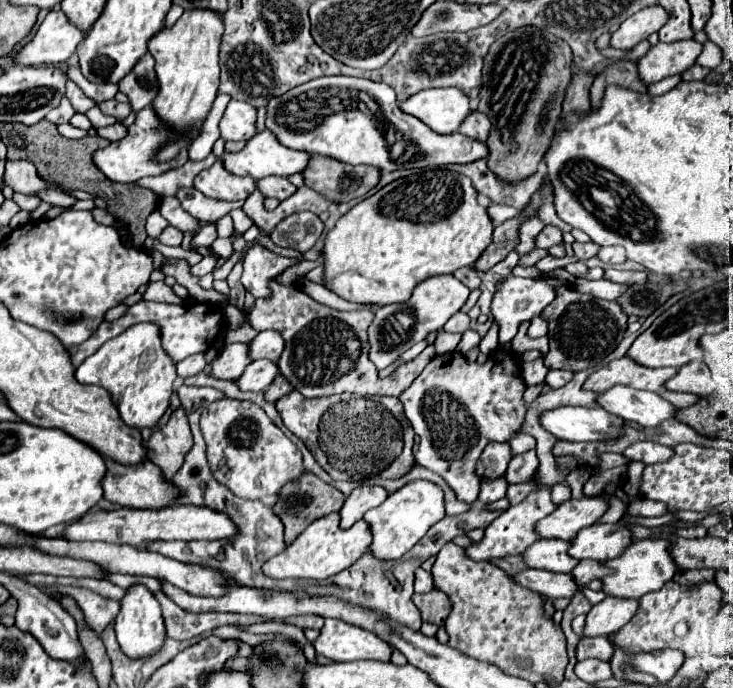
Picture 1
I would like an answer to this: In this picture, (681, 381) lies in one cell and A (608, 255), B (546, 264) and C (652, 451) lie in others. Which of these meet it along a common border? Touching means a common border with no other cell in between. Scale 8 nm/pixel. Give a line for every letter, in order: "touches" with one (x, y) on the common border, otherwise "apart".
A: apart
B: apart
C: apart

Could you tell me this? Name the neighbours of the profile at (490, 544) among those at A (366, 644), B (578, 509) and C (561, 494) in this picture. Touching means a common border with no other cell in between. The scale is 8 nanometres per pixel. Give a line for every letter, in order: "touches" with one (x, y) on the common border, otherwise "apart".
A: apart
B: touches (543, 518)
C: touches (551, 498)

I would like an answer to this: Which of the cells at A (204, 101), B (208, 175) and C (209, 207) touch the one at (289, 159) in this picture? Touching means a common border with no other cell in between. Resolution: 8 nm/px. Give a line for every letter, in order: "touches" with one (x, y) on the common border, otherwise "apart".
A: apart
B: touches (234, 173)
C: apart

